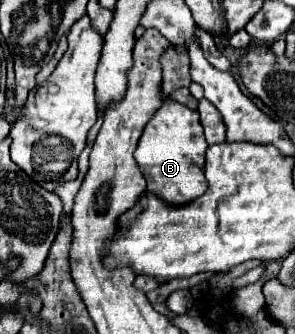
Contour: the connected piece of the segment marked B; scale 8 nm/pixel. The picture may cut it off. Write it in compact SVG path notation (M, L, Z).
M167 98L167 102L163 102L153 118L147 122L135 150L135 160L147 178L149 192L159 194L169 204L185 204L207 190L207 180L203 176L205 150L207 144L203 126L199 122L199 112L173 98Z

